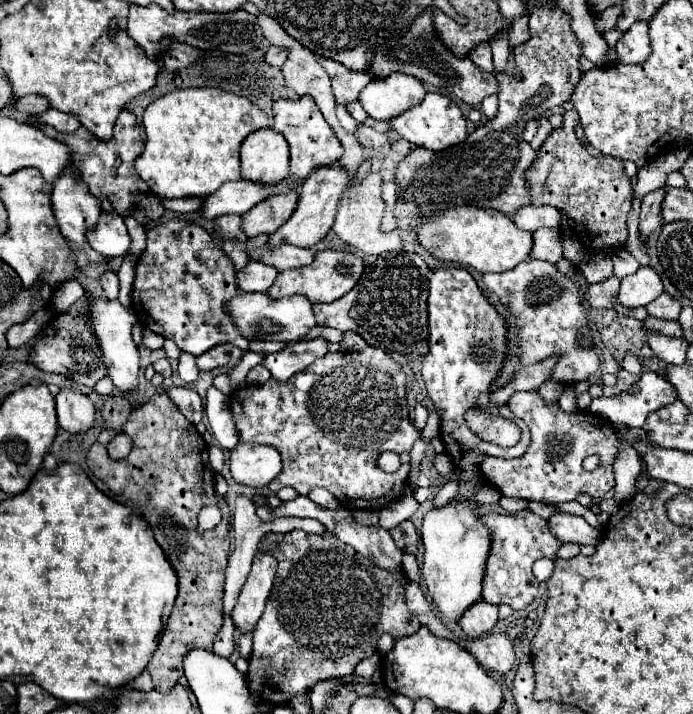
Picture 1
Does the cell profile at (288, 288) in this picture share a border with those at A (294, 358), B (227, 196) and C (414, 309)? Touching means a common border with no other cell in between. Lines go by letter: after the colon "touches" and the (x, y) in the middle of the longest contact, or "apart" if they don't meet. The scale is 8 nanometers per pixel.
A: apart
B: apart
C: touches (344, 293)

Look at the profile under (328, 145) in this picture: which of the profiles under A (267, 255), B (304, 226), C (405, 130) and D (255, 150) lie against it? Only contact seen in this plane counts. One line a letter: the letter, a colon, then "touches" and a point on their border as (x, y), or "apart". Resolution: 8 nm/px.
A: apart
B: touches (316, 169)
C: apart
D: touches (288, 148)

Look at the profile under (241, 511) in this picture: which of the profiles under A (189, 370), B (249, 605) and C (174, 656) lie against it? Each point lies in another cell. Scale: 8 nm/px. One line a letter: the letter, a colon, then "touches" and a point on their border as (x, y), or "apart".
A: apart
B: touches (245, 580)
C: touches (223, 585)

